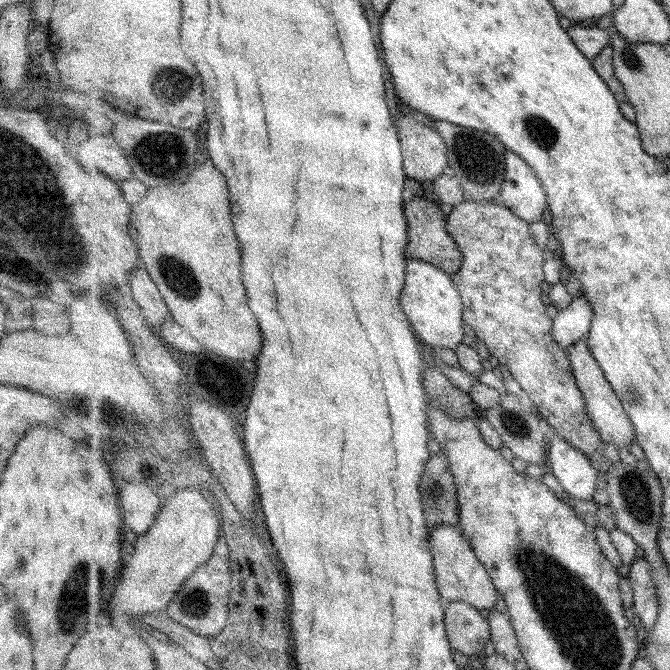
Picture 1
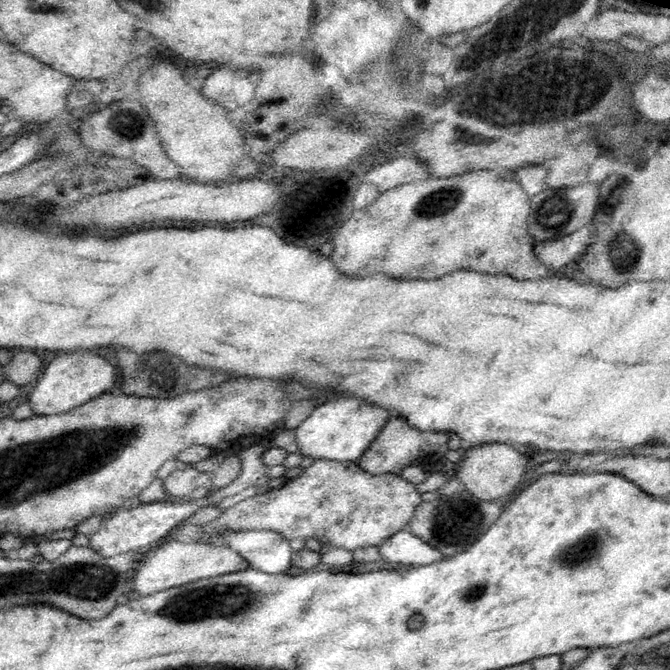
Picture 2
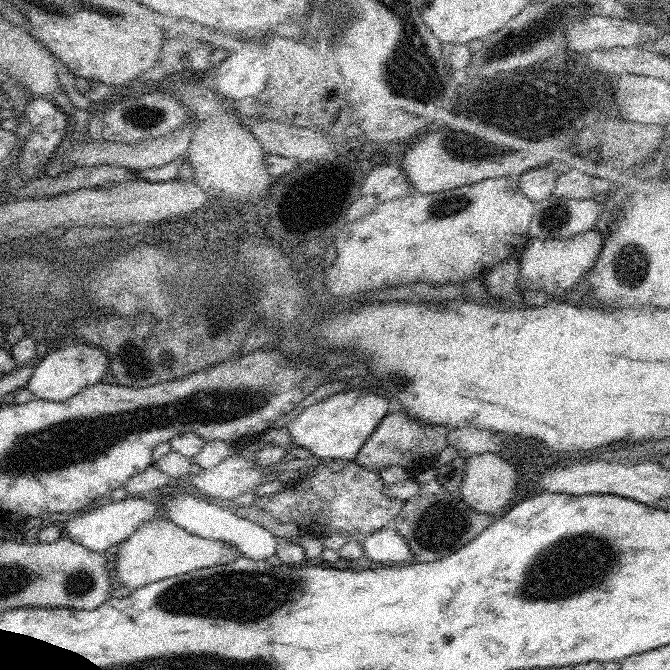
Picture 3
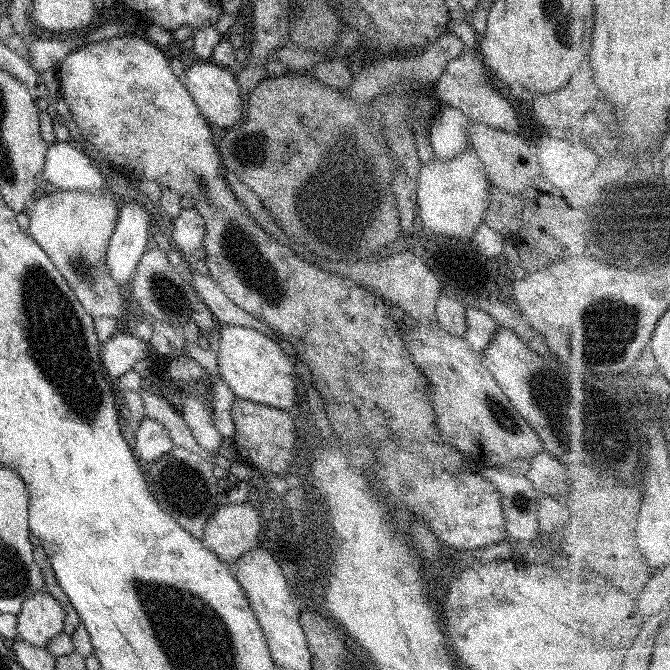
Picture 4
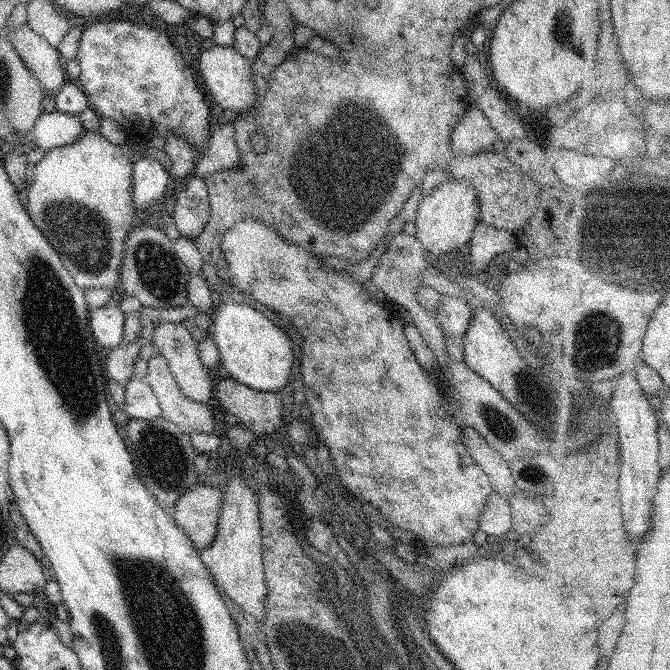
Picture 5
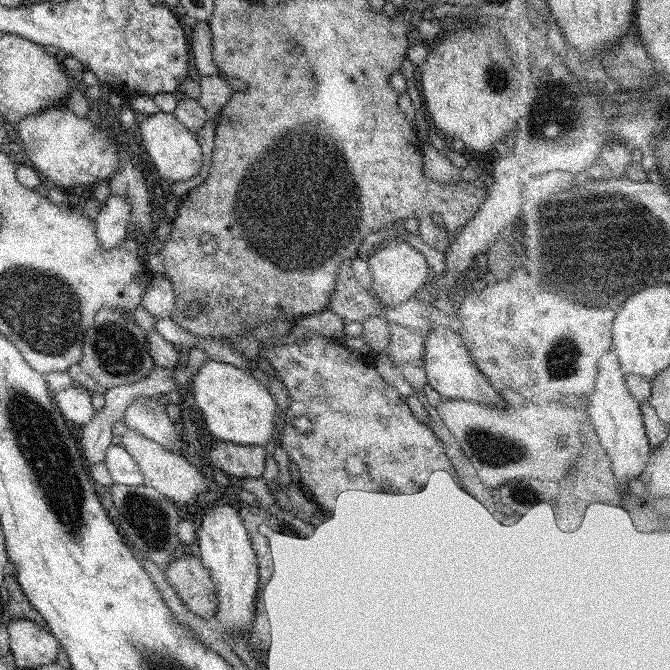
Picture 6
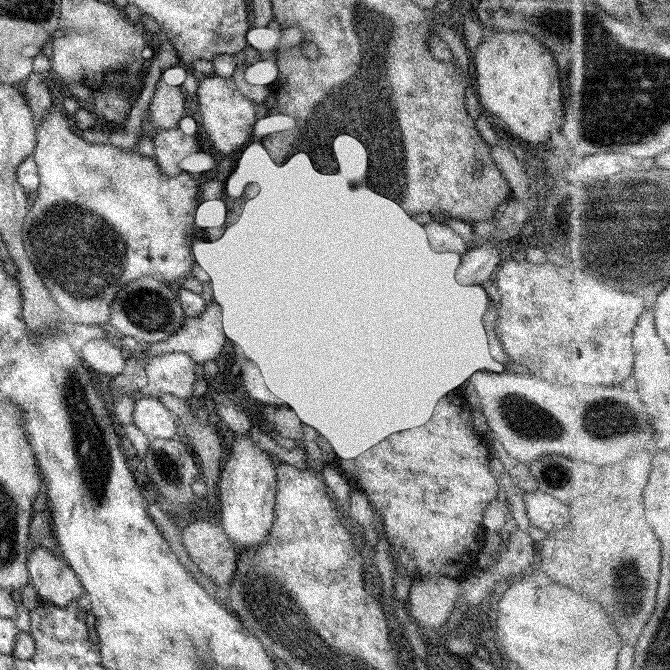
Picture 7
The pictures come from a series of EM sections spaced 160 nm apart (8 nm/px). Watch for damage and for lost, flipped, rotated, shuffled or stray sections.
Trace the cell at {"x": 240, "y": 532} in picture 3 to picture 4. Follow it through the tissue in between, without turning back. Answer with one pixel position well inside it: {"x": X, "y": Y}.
{"x": 128, "y": 242}

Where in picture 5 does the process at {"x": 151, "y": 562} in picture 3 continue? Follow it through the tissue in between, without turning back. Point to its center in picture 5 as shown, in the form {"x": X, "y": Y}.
{"x": 81, "y": 198}

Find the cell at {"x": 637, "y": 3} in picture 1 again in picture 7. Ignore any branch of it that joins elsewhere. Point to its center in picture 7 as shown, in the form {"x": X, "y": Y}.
{"x": 53, "y": 580}

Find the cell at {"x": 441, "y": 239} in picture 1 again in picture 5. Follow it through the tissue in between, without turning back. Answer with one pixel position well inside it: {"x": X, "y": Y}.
{"x": 258, "y": 412}

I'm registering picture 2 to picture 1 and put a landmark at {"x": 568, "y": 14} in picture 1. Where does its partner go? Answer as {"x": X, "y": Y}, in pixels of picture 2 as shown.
{"x": 575, "y": 650}

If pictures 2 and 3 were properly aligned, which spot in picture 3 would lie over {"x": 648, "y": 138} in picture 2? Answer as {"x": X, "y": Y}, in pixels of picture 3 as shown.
{"x": 656, "y": 150}

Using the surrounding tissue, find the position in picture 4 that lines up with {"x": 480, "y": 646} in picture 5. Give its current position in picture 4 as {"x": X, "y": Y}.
{"x": 509, "y": 649}

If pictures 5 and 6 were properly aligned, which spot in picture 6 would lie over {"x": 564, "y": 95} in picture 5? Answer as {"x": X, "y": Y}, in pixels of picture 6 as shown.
{"x": 503, "y": 114}

